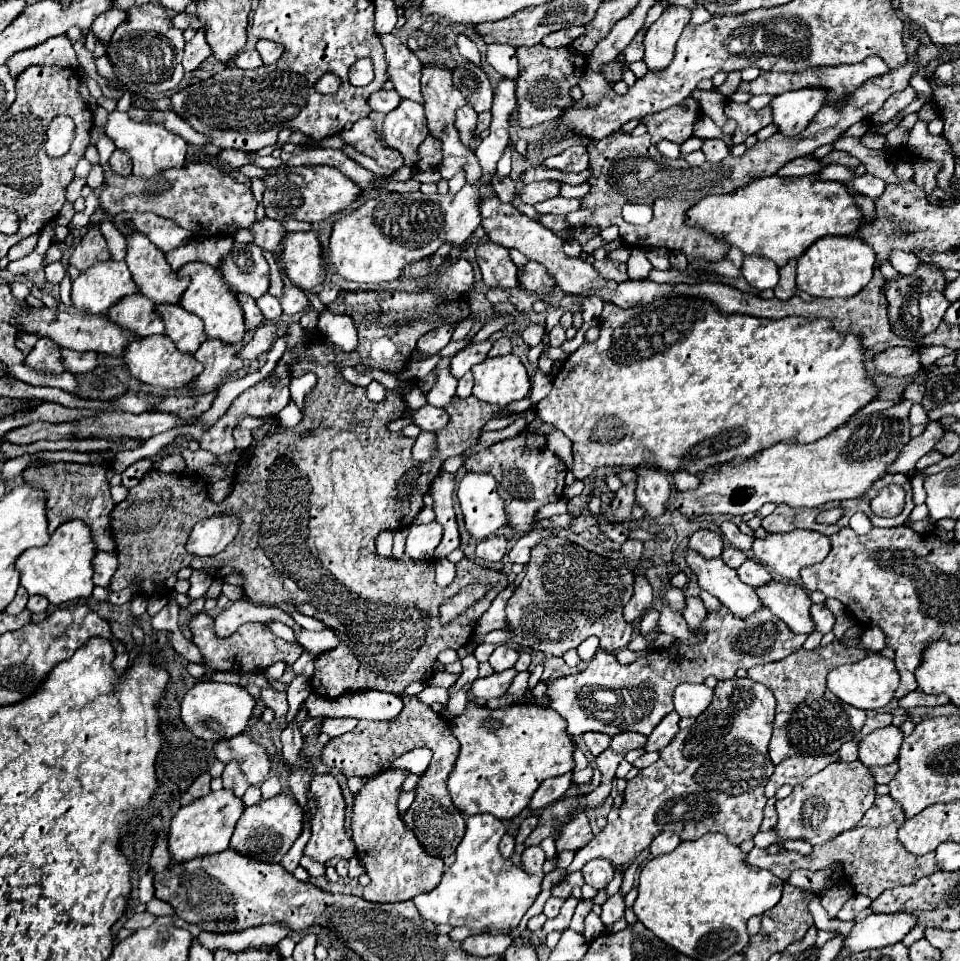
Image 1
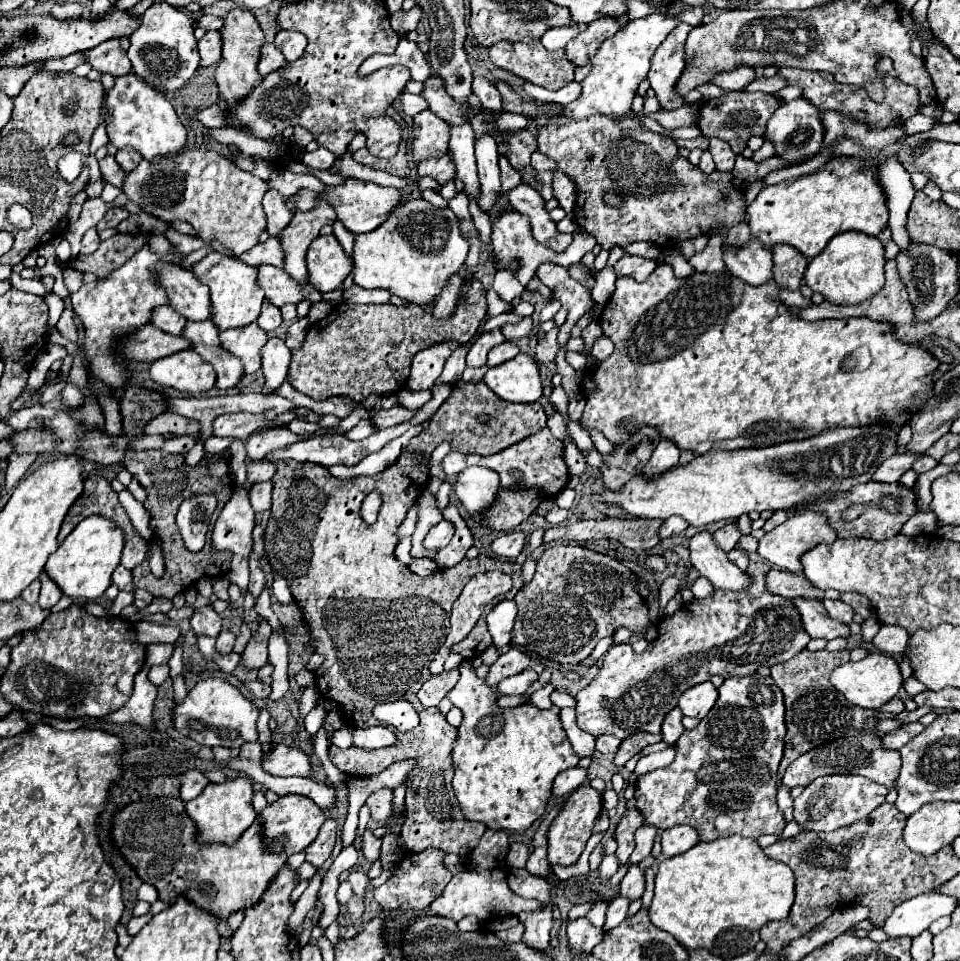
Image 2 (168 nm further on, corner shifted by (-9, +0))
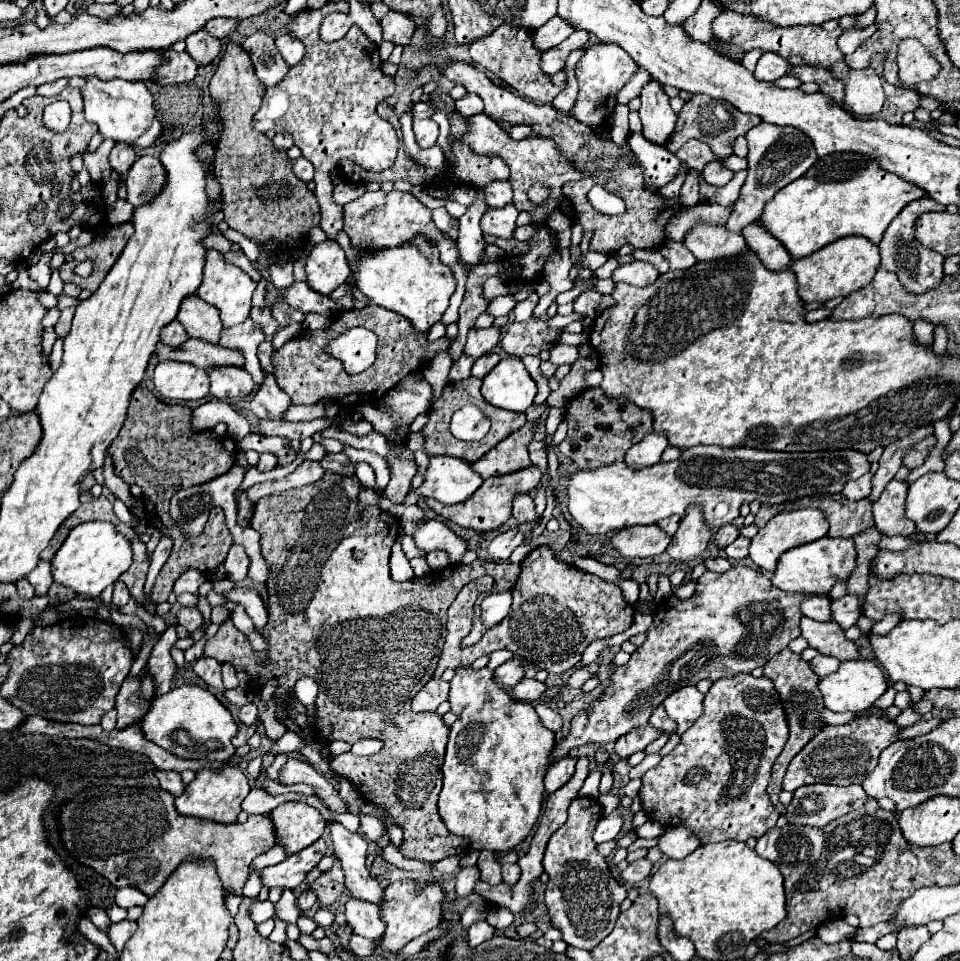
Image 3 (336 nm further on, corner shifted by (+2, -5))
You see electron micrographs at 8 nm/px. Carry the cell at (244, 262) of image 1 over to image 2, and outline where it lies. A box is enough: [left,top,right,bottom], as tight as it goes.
[257,264,321,308]

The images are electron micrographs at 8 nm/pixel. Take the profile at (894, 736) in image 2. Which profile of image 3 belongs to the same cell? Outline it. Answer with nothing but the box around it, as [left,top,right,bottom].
[900,717,942,739]

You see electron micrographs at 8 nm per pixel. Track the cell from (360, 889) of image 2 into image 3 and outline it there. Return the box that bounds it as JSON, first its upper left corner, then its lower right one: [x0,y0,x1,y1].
[346,899,386,941]

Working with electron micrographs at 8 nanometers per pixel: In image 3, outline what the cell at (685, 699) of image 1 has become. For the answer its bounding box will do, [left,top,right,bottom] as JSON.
[662,685,704,735]

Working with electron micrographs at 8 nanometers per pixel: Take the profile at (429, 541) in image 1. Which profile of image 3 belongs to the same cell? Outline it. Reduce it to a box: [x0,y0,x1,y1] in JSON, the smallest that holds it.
[402,519,468,563]

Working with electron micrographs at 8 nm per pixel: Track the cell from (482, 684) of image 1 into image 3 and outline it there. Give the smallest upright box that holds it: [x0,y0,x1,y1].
[514,679,548,701]

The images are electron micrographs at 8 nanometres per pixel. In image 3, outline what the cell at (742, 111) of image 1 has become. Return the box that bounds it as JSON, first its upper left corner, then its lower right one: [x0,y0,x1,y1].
[668,95,762,159]

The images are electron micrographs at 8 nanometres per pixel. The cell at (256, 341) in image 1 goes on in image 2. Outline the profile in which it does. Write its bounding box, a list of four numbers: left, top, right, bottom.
[261,336,291,394]

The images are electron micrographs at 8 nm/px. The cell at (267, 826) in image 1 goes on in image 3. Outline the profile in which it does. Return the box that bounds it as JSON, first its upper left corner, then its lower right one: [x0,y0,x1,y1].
[270,801,326,853]

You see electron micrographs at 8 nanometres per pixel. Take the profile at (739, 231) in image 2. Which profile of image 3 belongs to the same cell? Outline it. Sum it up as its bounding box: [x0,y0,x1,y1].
[726,123,818,234]

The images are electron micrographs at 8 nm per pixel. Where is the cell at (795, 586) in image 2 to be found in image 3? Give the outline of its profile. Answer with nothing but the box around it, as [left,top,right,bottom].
[802,597,832,621]

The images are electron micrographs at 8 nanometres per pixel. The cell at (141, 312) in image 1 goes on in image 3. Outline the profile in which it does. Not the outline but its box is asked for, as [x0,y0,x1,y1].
[162,321,188,347]

